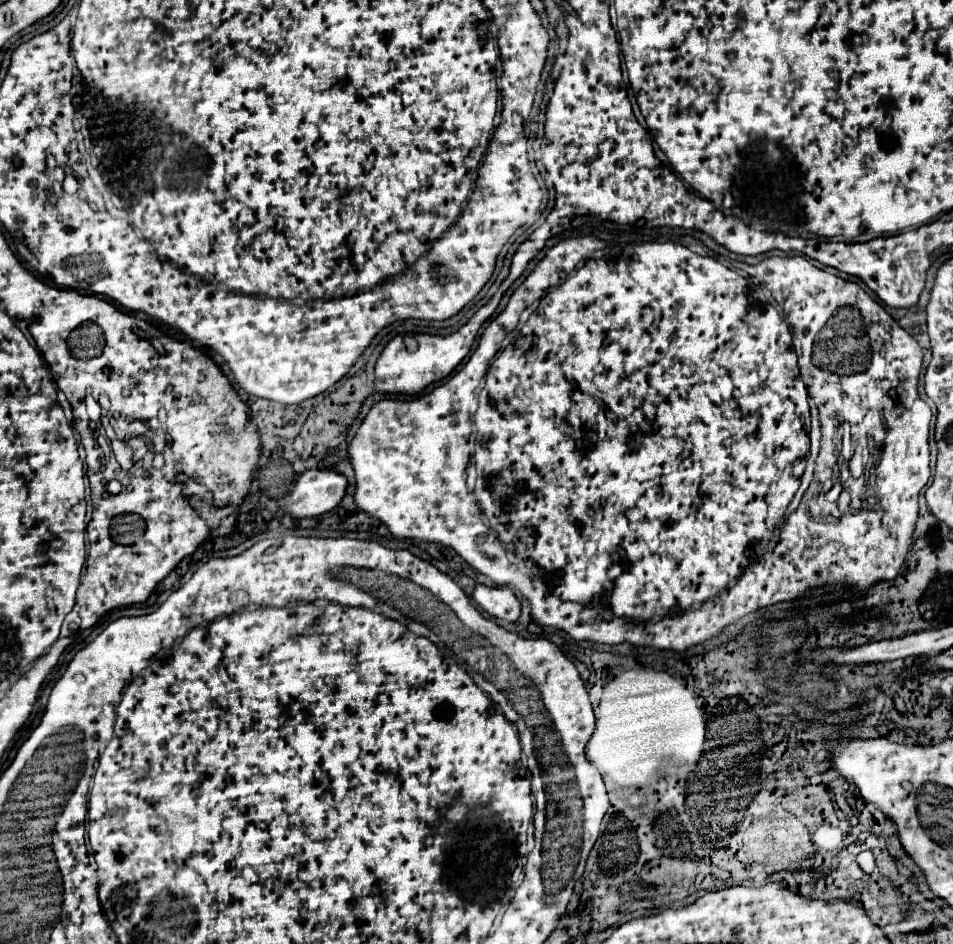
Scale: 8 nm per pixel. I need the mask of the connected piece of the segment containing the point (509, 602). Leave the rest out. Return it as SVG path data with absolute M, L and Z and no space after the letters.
M477 585L473 597L481 605L481 609L485 613L489 613L491 617L499 617L499 619L505 619L509 623L515 623L521 615L521 601L507 587Z

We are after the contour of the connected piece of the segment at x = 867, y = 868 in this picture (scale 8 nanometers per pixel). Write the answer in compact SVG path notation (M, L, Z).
M871 851L859 853L855 861L857 861L857 865L863 869L863 873L873 873L873 869L875 869L875 857L873 857Z

